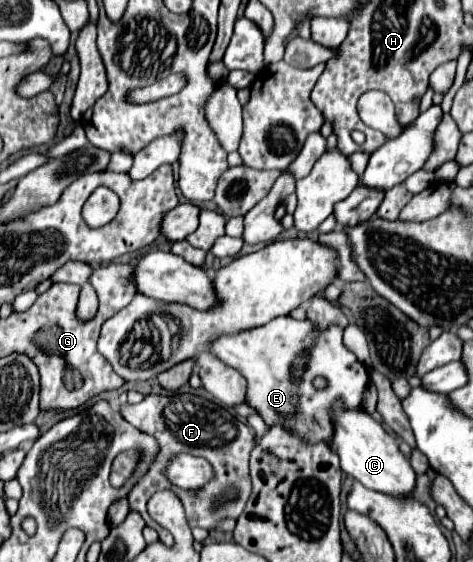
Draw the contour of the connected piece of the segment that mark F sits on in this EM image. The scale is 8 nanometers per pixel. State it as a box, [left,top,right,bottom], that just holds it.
[120,393,254,545]

